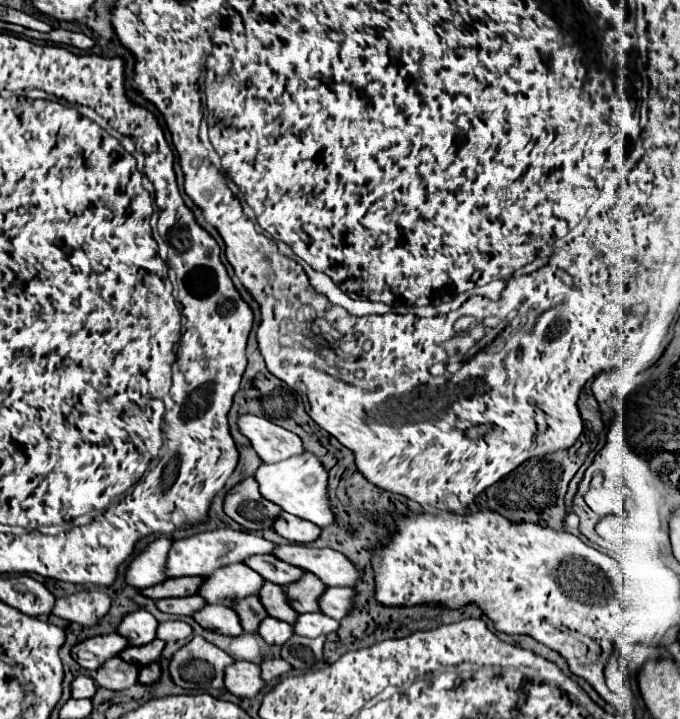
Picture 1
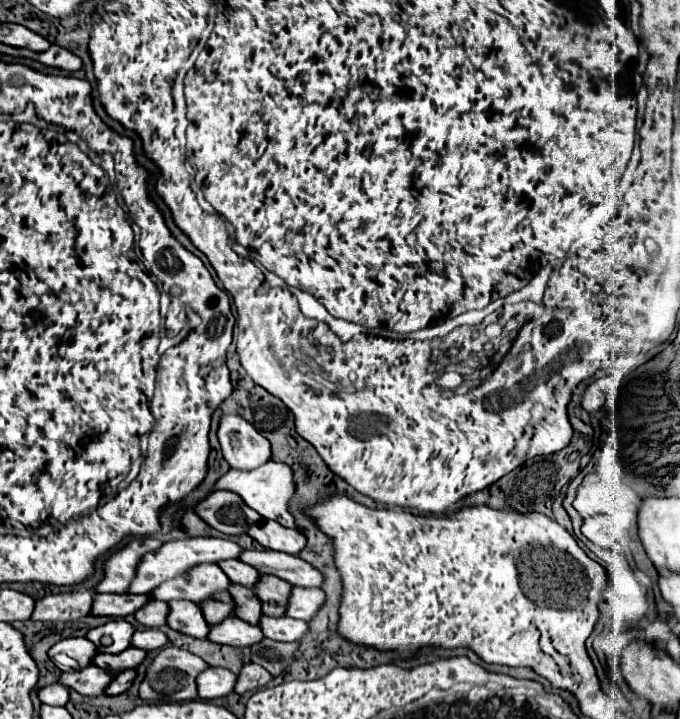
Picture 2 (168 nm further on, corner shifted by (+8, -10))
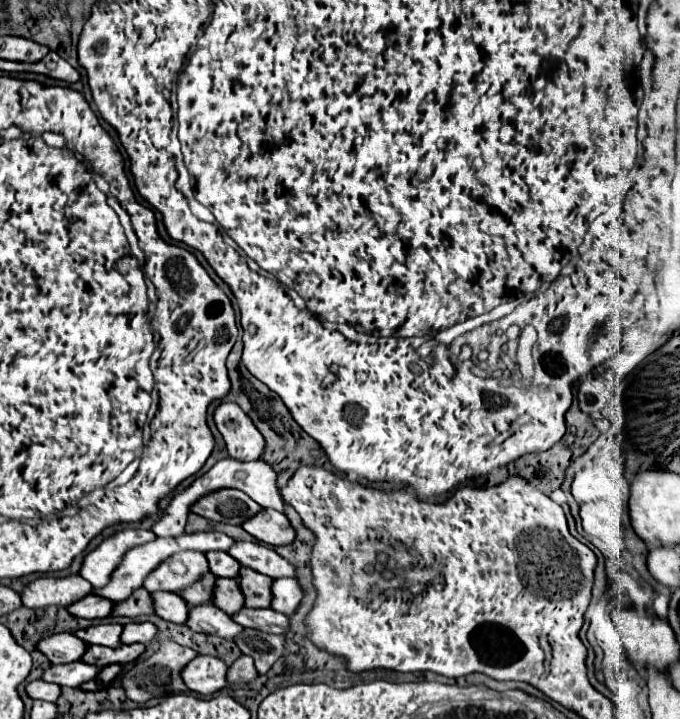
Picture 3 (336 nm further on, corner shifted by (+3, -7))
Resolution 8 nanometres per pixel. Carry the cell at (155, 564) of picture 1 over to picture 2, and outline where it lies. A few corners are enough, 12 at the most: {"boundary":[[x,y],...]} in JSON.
{"boundary":[[132,540],[104,564],[98,592],[128,592],[136,566],[162,542]]}

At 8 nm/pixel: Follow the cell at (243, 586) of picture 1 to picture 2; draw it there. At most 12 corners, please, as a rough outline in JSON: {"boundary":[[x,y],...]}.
{"boundary":[[218,564],[194,566],[188,574],[152,590],[156,600],[204,602],[228,590]]}

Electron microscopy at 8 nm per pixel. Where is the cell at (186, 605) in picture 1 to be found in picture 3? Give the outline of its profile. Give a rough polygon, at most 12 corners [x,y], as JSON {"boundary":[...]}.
{"boundary":[[143,587],[117,605],[113,617],[153,613],[153,601]]}

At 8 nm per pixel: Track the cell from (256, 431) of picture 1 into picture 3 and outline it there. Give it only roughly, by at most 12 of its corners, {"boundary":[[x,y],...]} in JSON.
{"boundary":[[223,401],[213,421],[229,455],[261,457],[265,439],[249,415]]}

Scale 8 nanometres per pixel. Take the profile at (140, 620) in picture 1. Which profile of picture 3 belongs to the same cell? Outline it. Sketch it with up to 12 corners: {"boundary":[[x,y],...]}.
{"boundary":[[91,625],[77,629],[87,645],[119,647],[121,625]]}

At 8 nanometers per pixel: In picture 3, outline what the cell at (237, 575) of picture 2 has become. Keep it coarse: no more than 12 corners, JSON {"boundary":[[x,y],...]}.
{"boundary":[[209,551],[215,577],[237,577],[241,565],[229,553]]}

